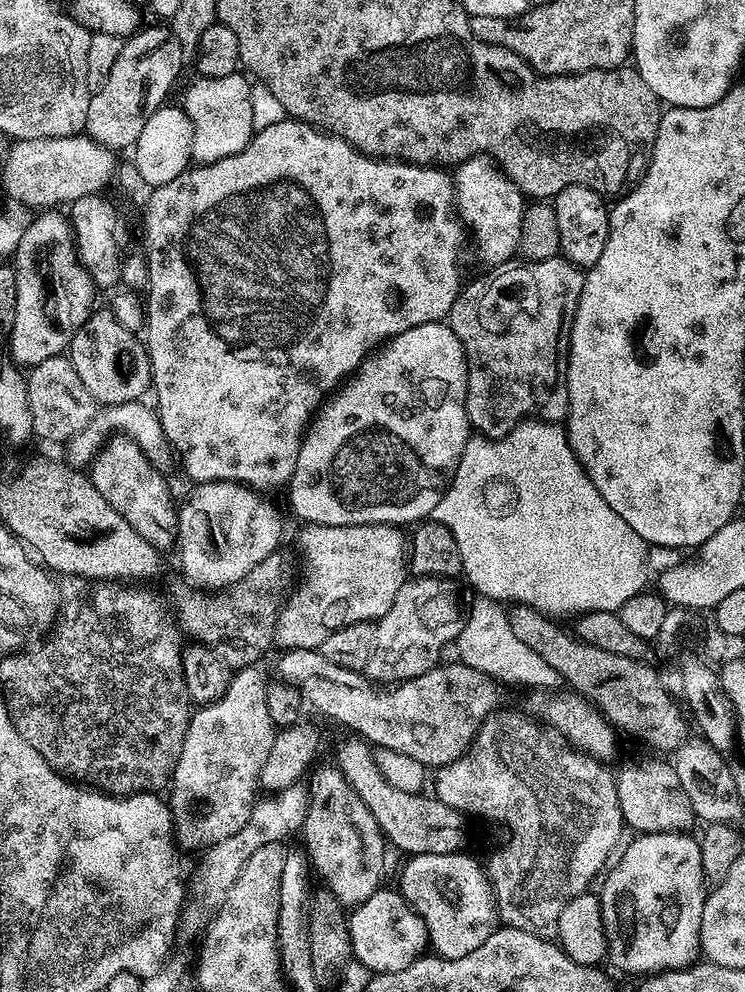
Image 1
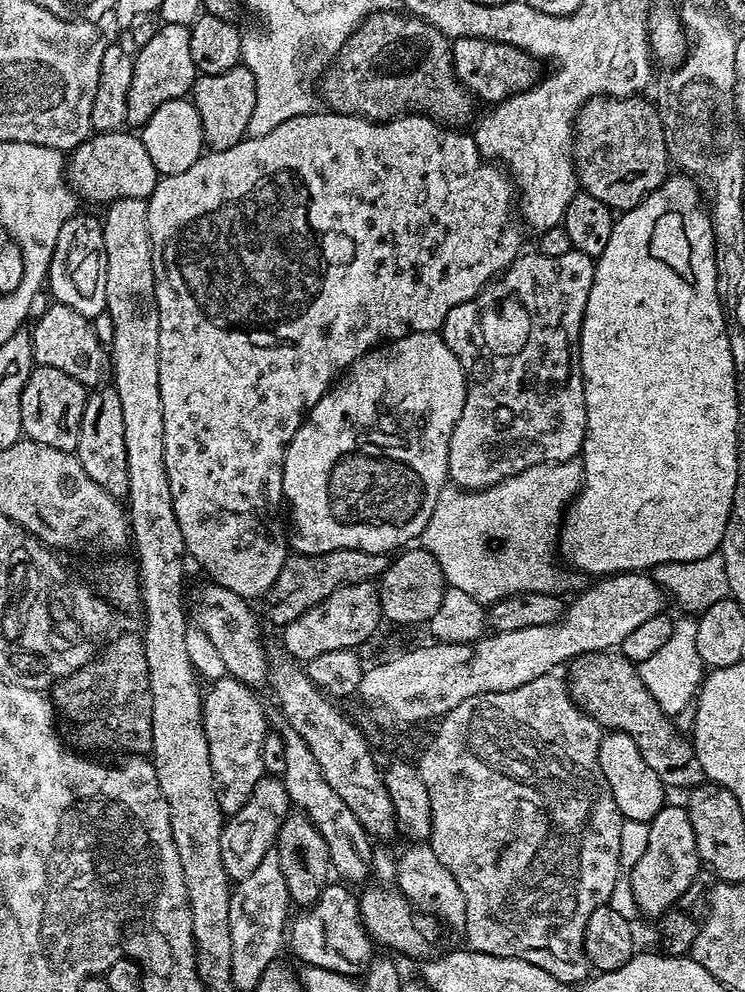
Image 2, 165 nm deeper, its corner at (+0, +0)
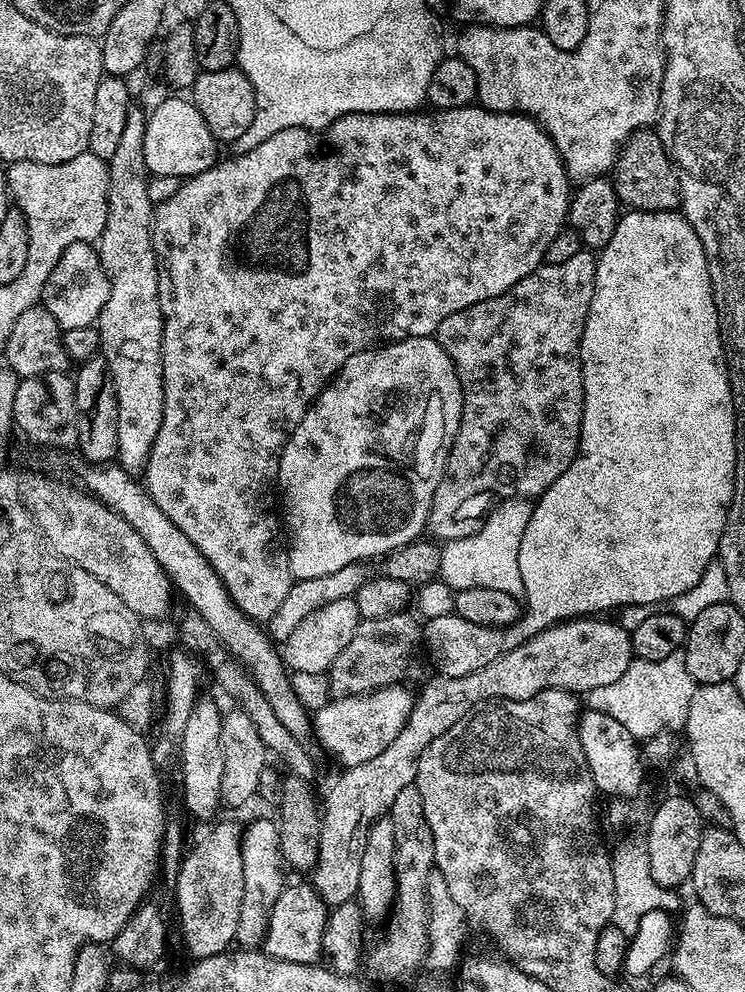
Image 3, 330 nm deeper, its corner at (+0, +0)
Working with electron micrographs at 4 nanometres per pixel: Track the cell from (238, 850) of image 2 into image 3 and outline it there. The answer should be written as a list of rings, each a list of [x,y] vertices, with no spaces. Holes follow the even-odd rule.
[[[224,820],[221,824],[213,823],[208,833],[197,842],[196,845],[189,847],[184,853],[184,859],[180,862],[180,872],[174,881],[176,887],[176,916],[180,919],[180,940],[184,943],[184,948],[189,952],[189,957],[201,960],[202,958],[210,958],[214,954],[222,954],[229,951],[233,947],[236,931],[238,930],[238,914],[242,910],[242,850],[240,849],[240,837],[242,835],[241,825],[231,824],[230,821]]]

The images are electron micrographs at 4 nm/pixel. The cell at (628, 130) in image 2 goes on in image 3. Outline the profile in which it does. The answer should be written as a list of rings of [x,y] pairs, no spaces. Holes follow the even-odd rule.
[[[659,131],[635,132],[620,149],[610,179],[621,205],[638,212],[675,212],[680,203],[680,174],[662,146]]]

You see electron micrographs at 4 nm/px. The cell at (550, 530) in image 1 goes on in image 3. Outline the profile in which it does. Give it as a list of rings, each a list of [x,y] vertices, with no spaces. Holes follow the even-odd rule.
[[[527,499],[505,500],[484,517],[481,526],[466,538],[447,541],[440,549],[440,575],[454,590],[470,586],[486,586],[486,590],[502,590],[517,598],[523,597],[522,574],[518,546],[526,522],[530,522],[532,504]]]

